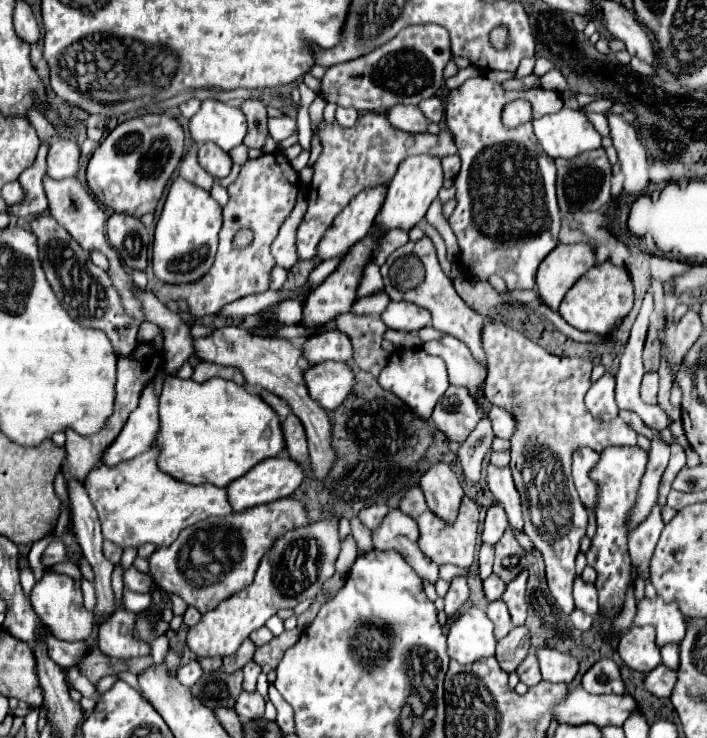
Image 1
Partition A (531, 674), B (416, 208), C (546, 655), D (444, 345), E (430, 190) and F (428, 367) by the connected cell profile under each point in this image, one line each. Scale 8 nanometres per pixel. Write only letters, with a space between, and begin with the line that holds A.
A
B E
C
D
F

